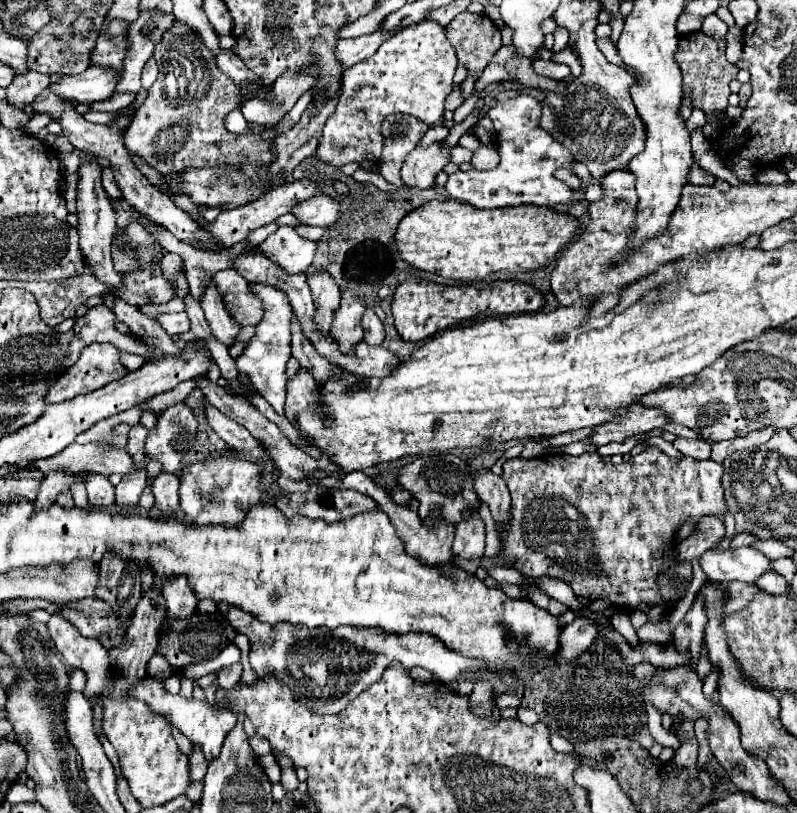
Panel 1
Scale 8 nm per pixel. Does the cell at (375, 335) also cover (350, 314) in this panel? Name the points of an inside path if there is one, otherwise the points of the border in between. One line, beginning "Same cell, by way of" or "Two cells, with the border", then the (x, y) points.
Two cells, with the border (363, 340), (361, 318), (367, 308)

